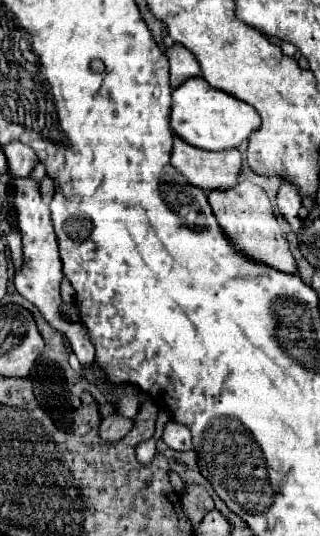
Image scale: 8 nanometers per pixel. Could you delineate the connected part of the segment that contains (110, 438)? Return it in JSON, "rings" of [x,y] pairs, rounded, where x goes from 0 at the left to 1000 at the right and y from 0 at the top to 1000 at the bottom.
{"rings":[[[359,769],[359,772],[334,776],[334,780],[322,780],[322,787],[316,787],[316,817],[328,817],[334,825],[366,825],[409,799],[416,799],[416,784],[409,780],[391,780],[391,776],[378,776],[378,772]]]}

